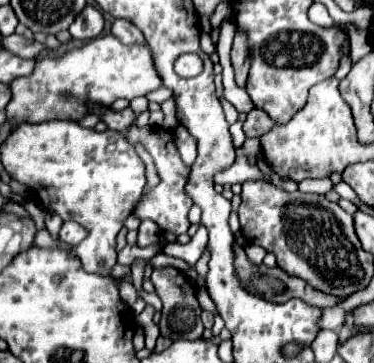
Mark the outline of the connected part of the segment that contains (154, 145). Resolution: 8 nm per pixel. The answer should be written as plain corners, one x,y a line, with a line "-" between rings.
133,125
127,133
127,139
129,143
143,143
145,149
151,153
153,161
155,161
155,167
157,167
157,173
161,177
159,185
155,189
151,189
143,199
139,199
139,203
135,205
135,215
139,219
151,219
155,221
161,231
173,231
175,235
181,235
181,233
187,233
189,229
189,219
187,219
187,213
191,209
191,199
185,195
185,183
187,183
187,177
189,177
189,167
183,165
179,153
177,153
177,147
175,147
175,141
173,141
173,135
171,131
165,131
165,129
155,129
155,127
145,127
145,129
139,129
137,125

